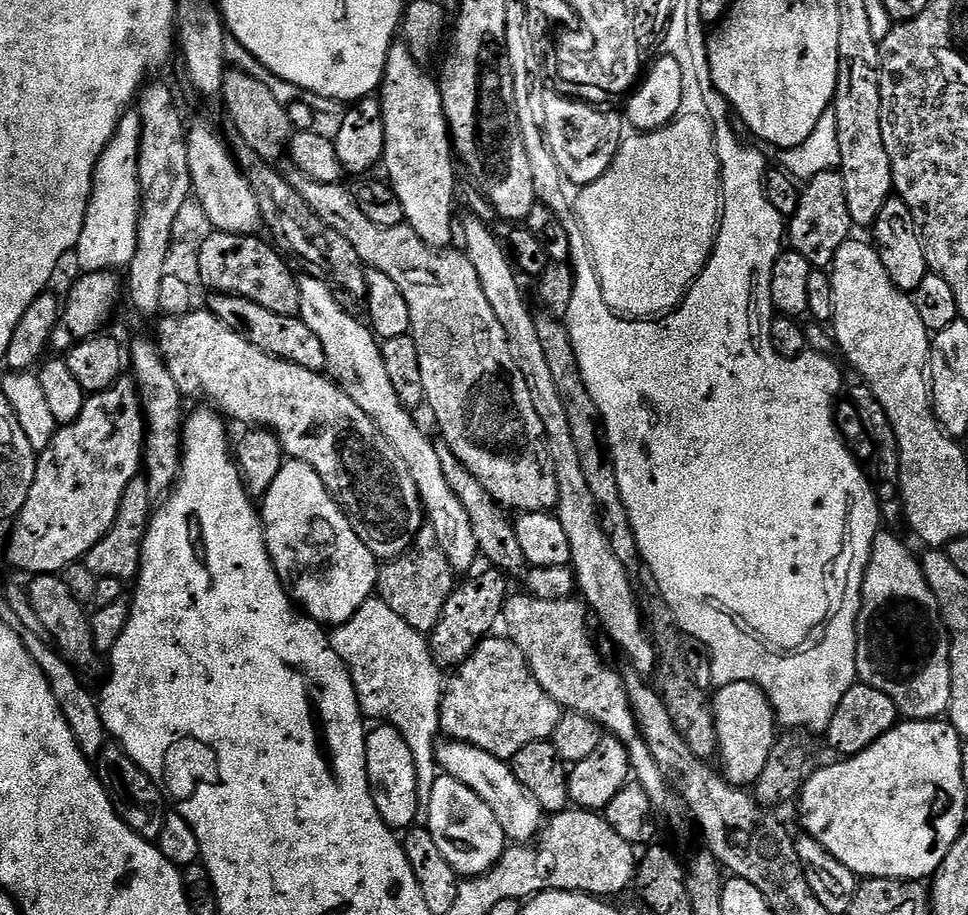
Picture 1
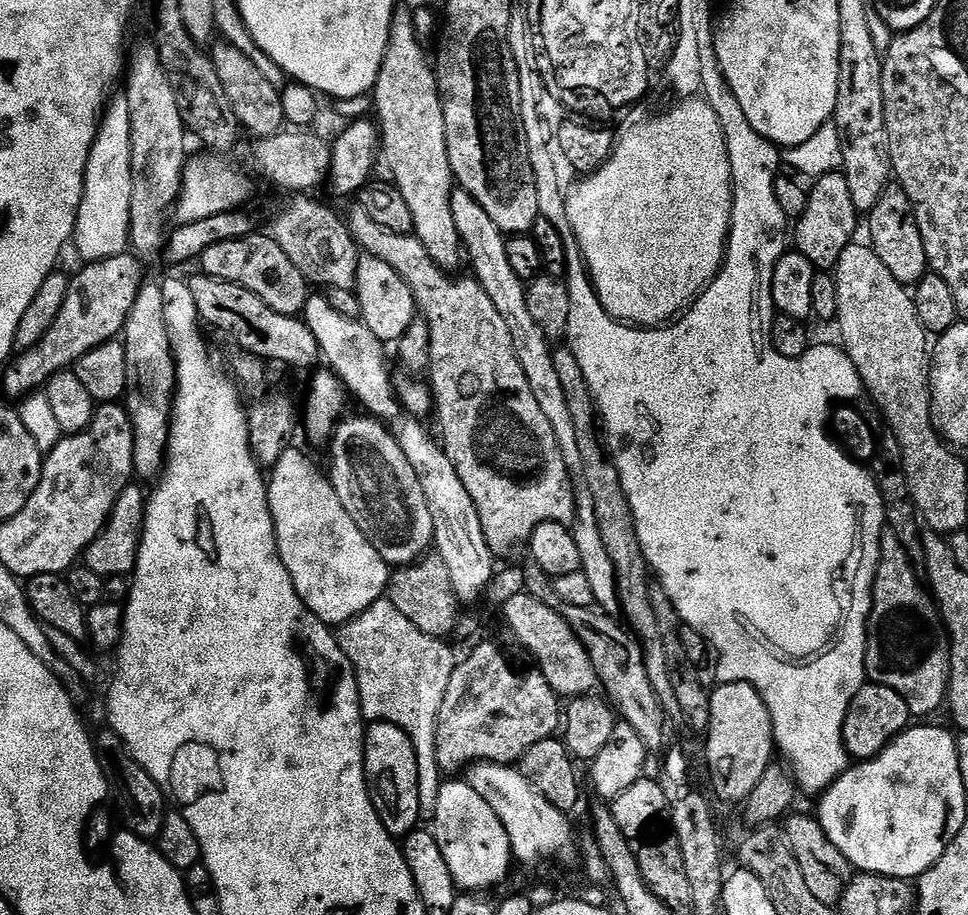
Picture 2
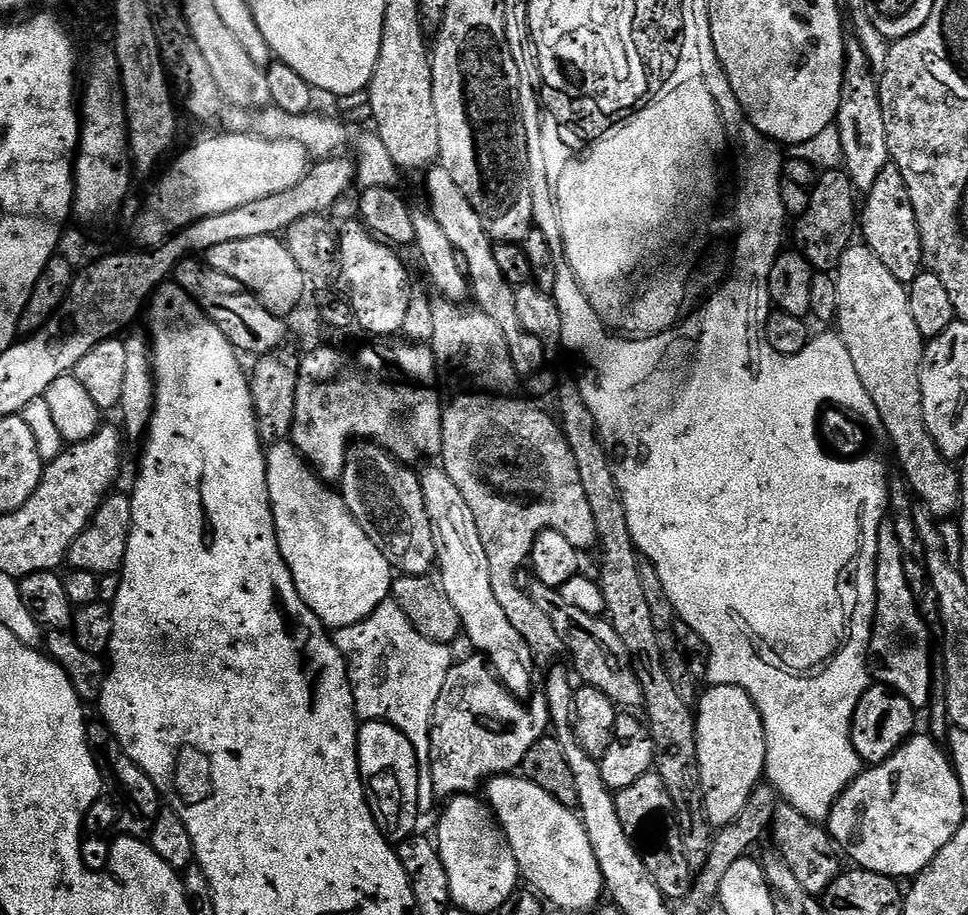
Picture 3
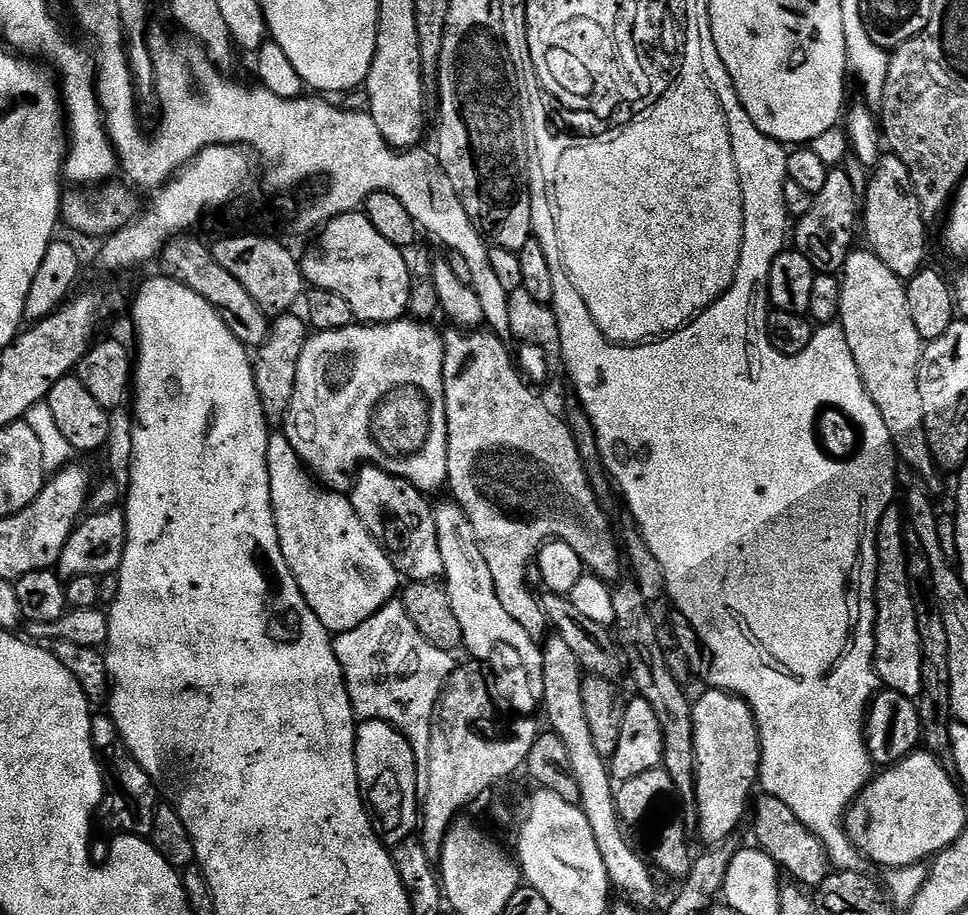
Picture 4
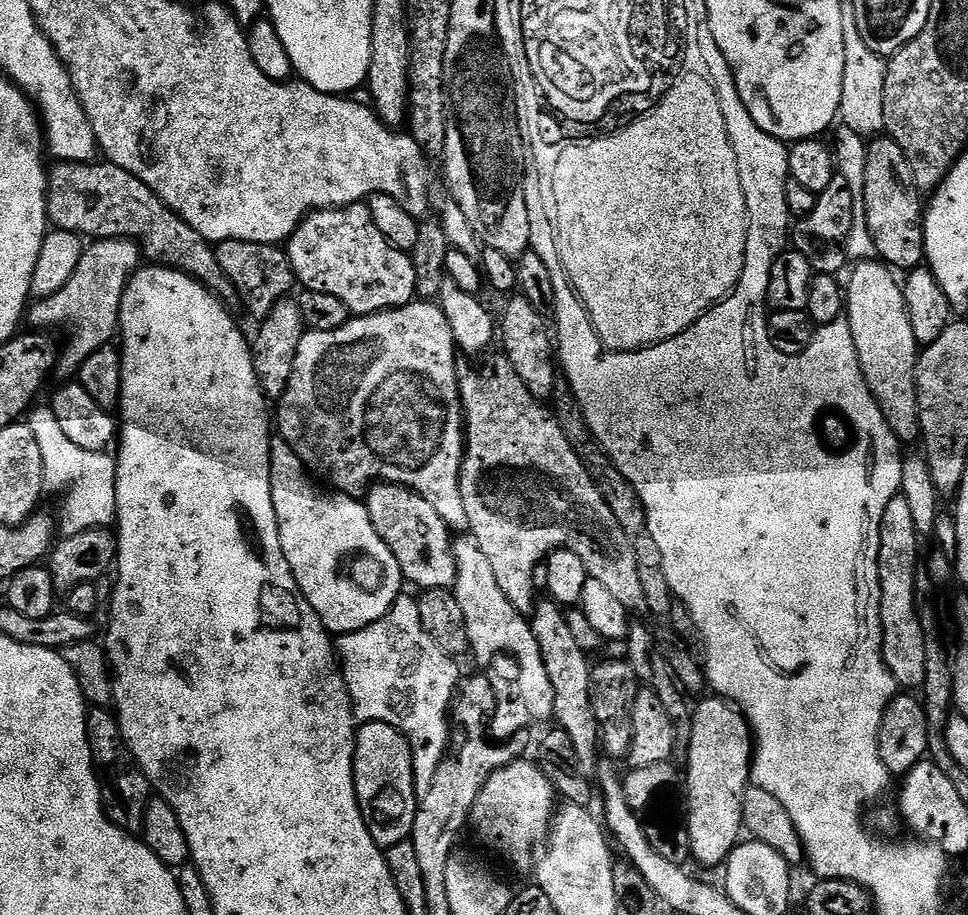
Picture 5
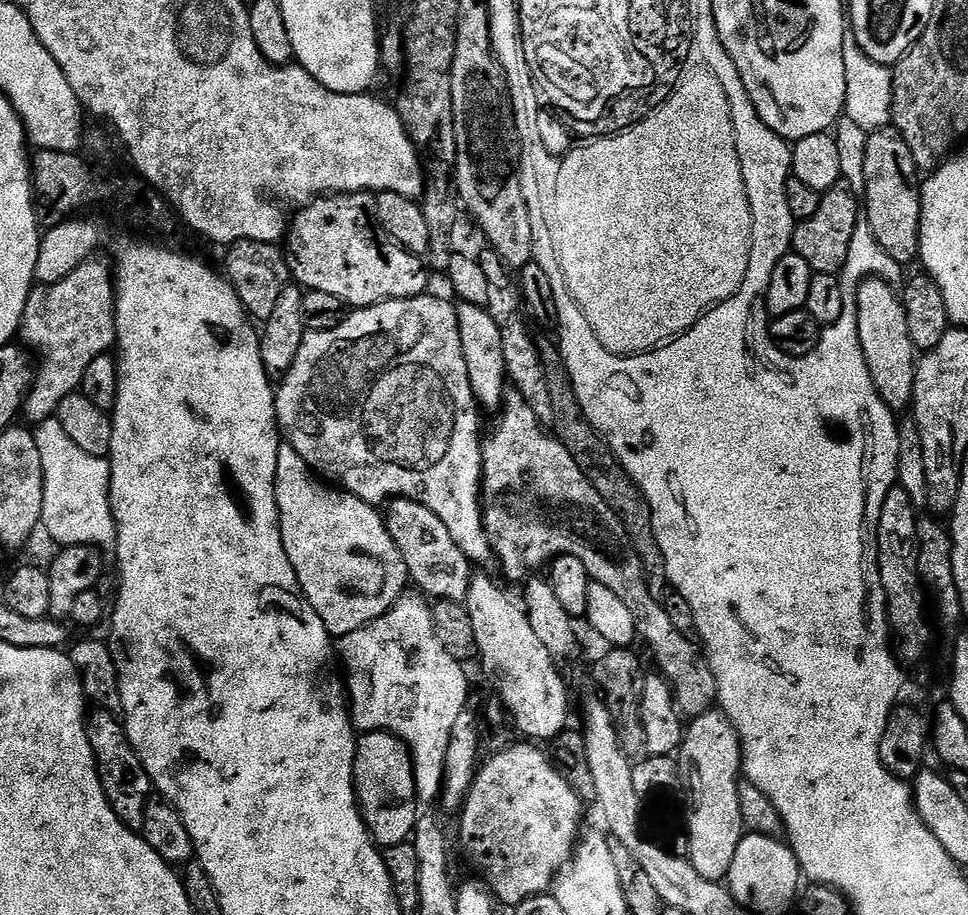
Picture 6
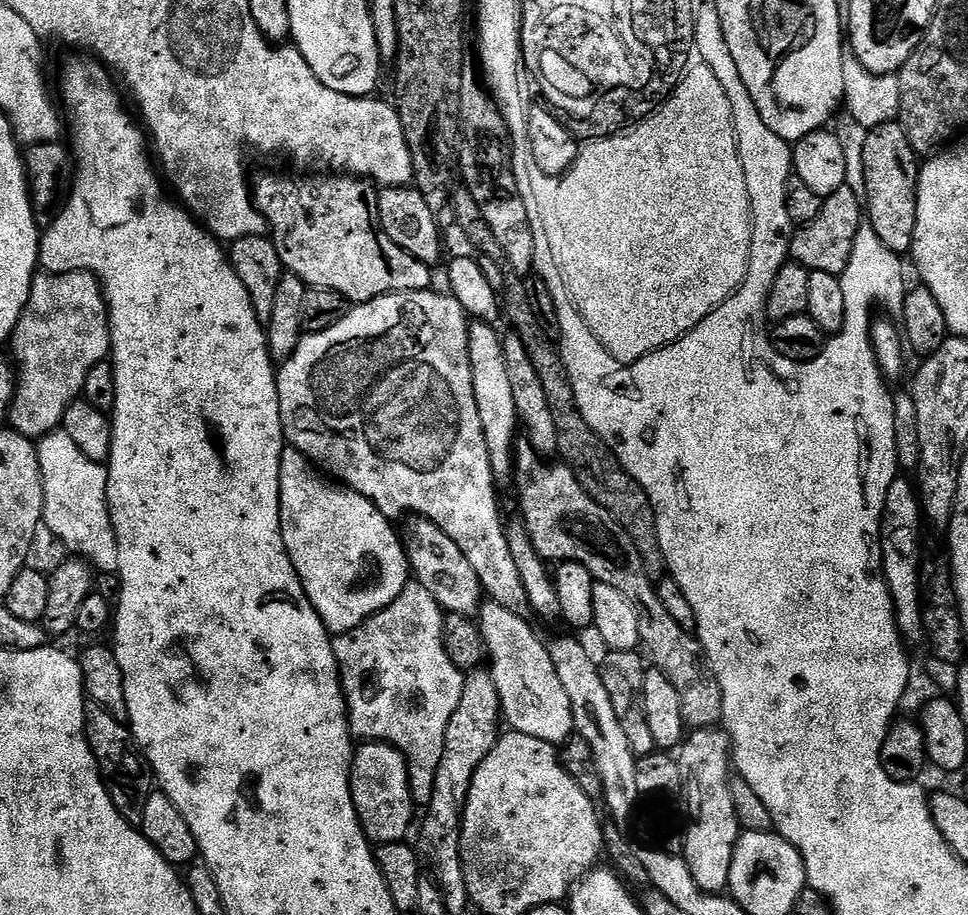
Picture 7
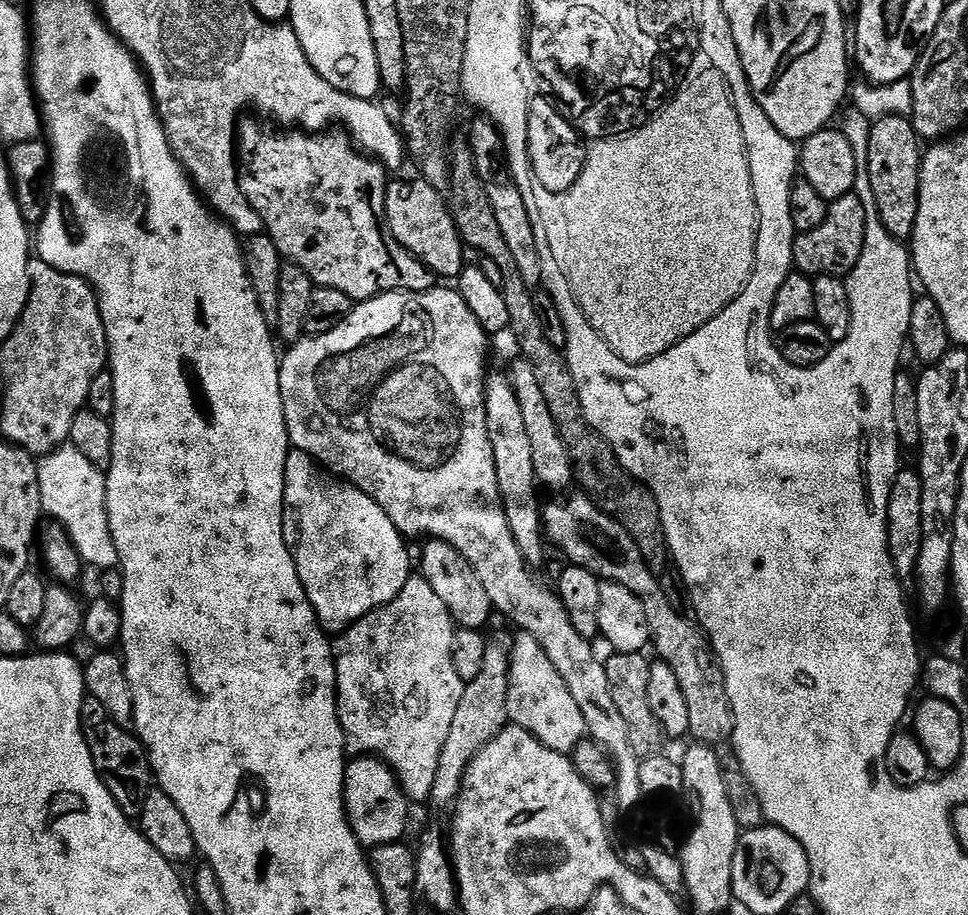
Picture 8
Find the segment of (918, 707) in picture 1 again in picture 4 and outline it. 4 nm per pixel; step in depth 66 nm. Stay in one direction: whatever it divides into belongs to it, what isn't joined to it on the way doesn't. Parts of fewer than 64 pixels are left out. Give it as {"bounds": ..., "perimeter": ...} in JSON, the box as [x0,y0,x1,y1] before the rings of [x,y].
{"bounds":[876,507,922,697],"perimeter":[[[899,507],[887,508],[876,531],[876,674],[885,689],[903,696],[919,697],[922,686],[922,638],[918,638],[918,618],[914,618],[914,598],[908,581],[906,516]]]}

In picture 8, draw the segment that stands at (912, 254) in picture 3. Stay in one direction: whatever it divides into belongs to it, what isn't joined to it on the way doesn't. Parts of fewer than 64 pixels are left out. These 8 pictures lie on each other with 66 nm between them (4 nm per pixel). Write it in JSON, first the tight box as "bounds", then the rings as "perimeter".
{"bounds":[868,116,922,241],"perimeter":[[[884,116],[872,121],[870,130],[870,146],[868,147],[868,173],[870,174],[870,190],[874,190],[874,206],[878,206],[878,218],[894,239],[907,241],[907,236],[917,231],[920,215],[920,161],[922,159],[922,141],[916,135],[911,119],[907,116]]]}

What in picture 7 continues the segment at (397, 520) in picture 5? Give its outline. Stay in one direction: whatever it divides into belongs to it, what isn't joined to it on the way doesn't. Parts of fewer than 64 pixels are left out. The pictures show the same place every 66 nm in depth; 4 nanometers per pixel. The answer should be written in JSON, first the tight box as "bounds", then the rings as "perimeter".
{"bounds":[407,518,486,617],"perimeter":[[[412,518],[407,521],[407,524],[408,566],[415,583],[426,586],[426,590],[434,594],[434,598],[440,603],[445,613],[475,617],[480,611],[480,605],[486,593],[480,585],[478,574],[474,574],[474,566],[470,566],[470,558],[466,558],[466,554],[458,550],[454,538],[450,538],[450,534],[434,526],[434,522]]]}

